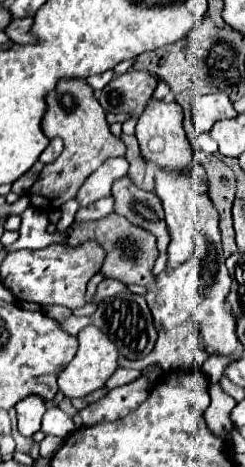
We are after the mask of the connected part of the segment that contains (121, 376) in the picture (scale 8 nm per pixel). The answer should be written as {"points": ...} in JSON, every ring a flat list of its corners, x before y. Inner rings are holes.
{"points":[[117,368,117,372,107,380,107,384,105,384,105,388,107,390,113,390,113,388,117,388,117,386,123,386,123,384,129,384,129,382,133,382,133,380,137,380,141,376,141,372,139,370,129,370,129,368]]}

